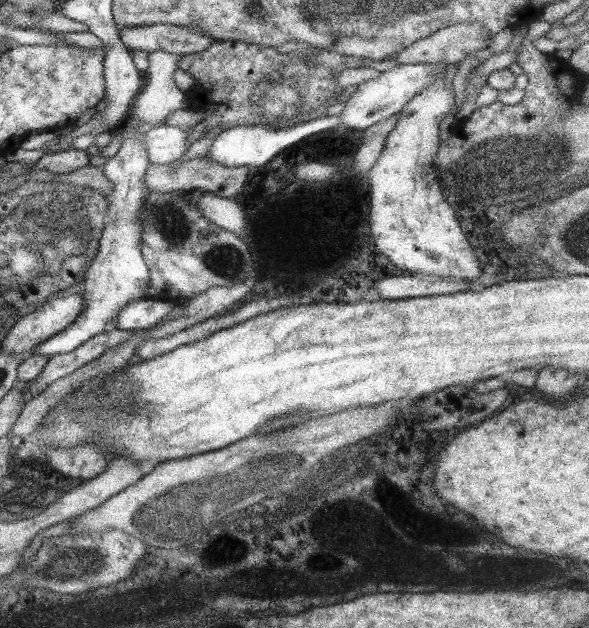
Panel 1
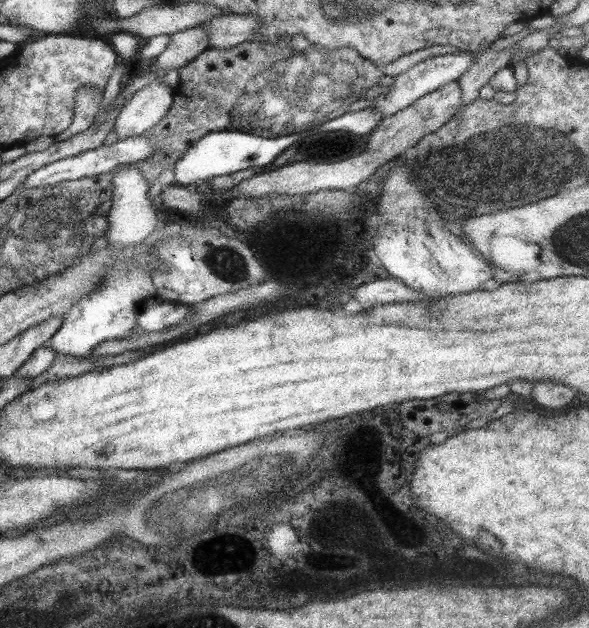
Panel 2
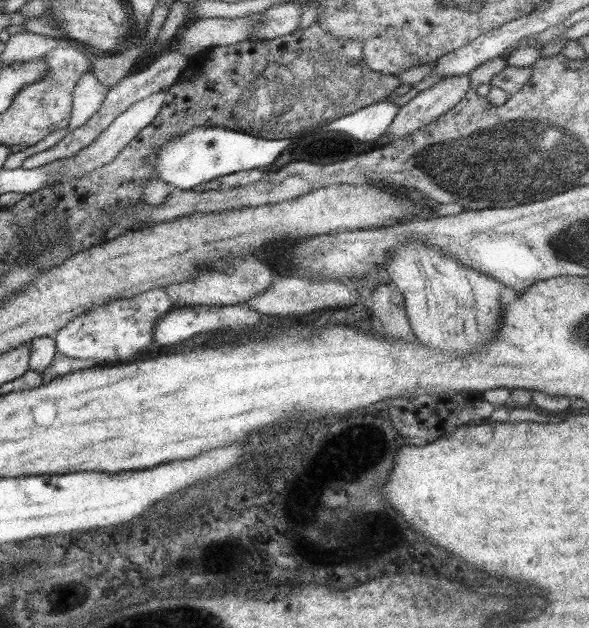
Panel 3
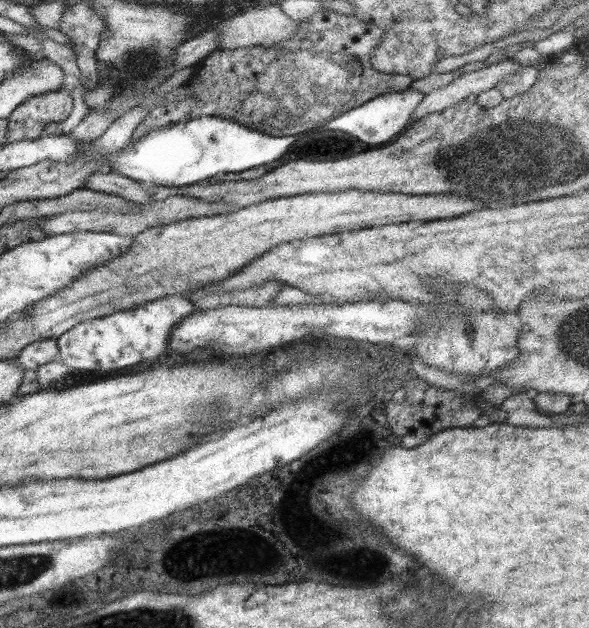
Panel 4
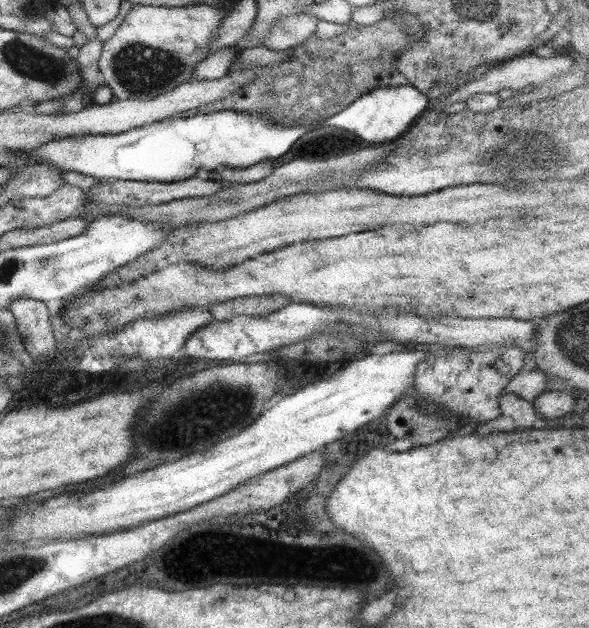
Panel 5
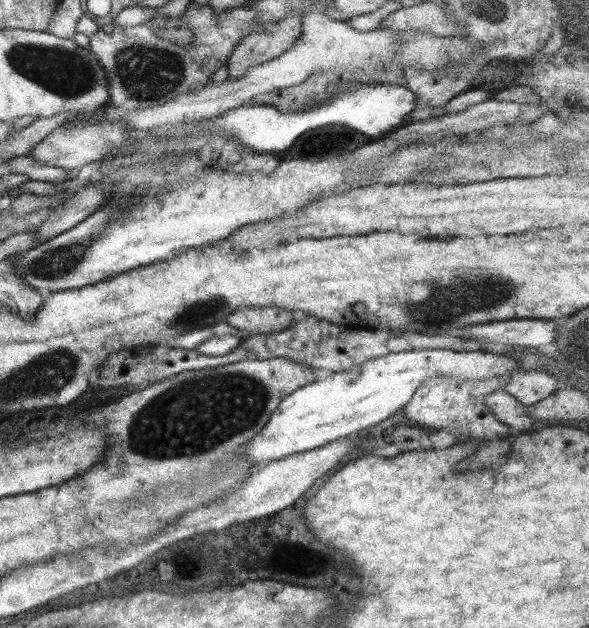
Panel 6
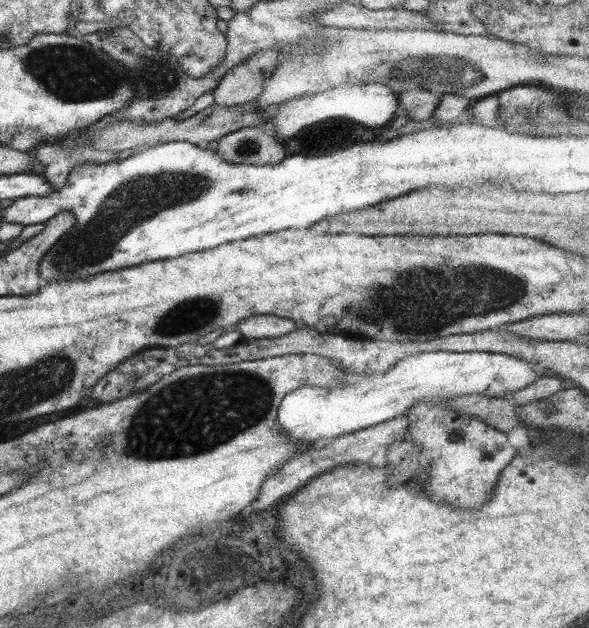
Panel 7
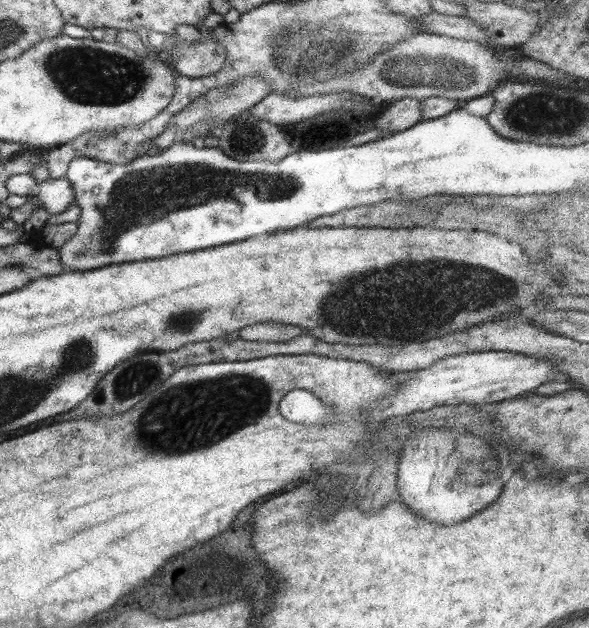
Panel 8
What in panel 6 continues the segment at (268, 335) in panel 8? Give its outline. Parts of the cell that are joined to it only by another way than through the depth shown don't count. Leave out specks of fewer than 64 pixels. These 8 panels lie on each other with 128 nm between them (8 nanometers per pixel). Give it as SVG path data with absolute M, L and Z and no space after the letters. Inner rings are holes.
M271 306L241 308L232 312L225 318L225 324L229 324L236 330L241 330L254 335L267 335L283 331L298 316L292 311L281 310Z

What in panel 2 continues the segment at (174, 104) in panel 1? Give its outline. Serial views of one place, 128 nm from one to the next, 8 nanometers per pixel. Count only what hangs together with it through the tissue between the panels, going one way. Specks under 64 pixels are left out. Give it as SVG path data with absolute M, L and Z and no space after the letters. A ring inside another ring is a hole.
M195 27L174 33L167 43L165 50L155 56L155 62L151 68L164 71L179 68L193 60L200 52L210 46L203 27ZM154 76L154 80L120 107L113 125L117 141L141 136L155 126L171 106L172 96L173 88L165 86Z

